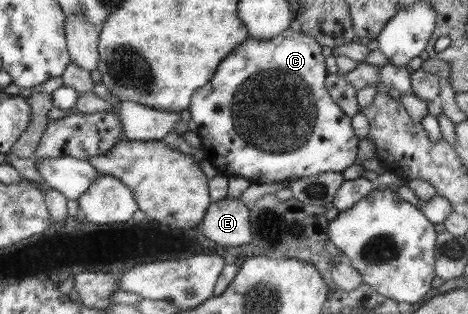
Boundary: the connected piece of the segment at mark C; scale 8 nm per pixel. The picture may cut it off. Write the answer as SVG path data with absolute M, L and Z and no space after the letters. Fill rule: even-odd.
M291 25L284 29L280 34L273 36L271 39L255 39L250 36L246 37L228 56L224 57L215 74L210 81L200 89L195 89L192 93L191 102L187 106L190 113L190 121L194 122L196 130L194 132L200 137L201 146L199 155L204 157L220 175L226 177L239 176L245 178L251 184L270 184L272 182L292 182L299 178L322 174L323 172L342 173L348 166L352 166L356 159L356 136L352 134L350 120L343 113L342 108L334 101L331 93L327 90L328 76L328 58L324 58L324 46L320 46L312 35L304 33Z

